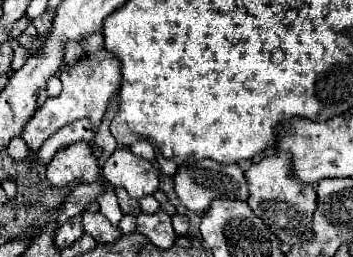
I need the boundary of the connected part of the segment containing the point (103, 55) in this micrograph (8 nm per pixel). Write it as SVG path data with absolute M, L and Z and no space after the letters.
M95 51L93 55L81 57L73 67L65 65L61 69L61 83L63 89L57 97L47 97L47 101L33 113L33 117L29 119L29 123L23 129L23 139L29 145L31 151L39 151L41 143L45 139L49 139L55 131L59 131L61 127L77 121L77 119L87 119L93 125L93 131L97 131L97 127L103 121L103 115L109 107L109 101L117 95L119 85L121 85L121 73L119 73L119 61L115 57L111 57L111 53L107 51Z

